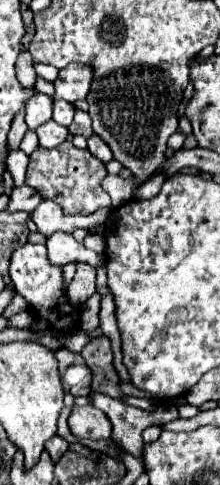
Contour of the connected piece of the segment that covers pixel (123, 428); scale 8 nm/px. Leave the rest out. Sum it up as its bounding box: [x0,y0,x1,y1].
[94,393,178,459]

